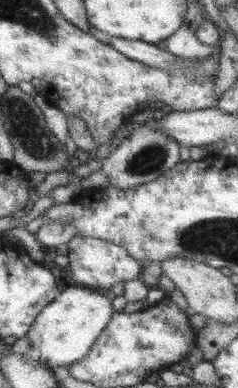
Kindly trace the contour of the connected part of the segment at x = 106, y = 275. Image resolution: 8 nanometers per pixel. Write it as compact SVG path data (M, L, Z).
M75 235L67 246L69 266L65 267L64 271L67 272L67 278L79 286L109 293L111 286L117 282L125 283L140 278L143 267L128 253L128 250L118 244L90 236Z

